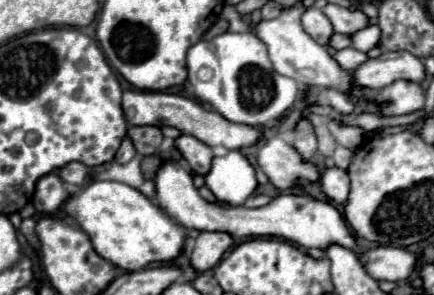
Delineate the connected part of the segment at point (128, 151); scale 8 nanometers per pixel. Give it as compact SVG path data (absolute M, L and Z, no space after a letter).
M126 138L126 140L122 142L122 146L118 148L118 152L116 152L116 156L114 156L114 162L118 162L118 164L128 164L134 156L136 156L136 148L134 148L132 142Z

